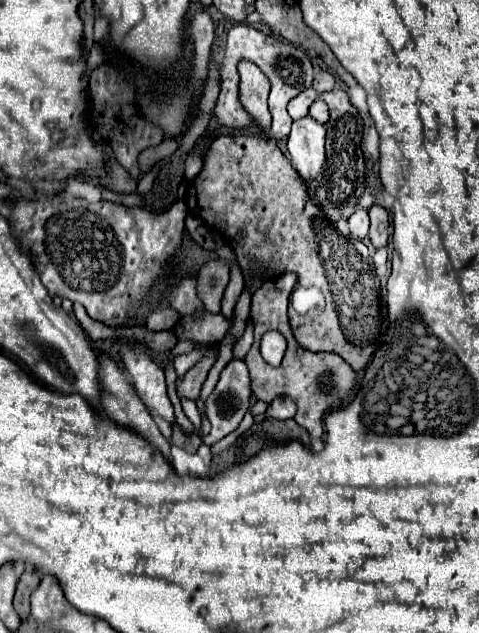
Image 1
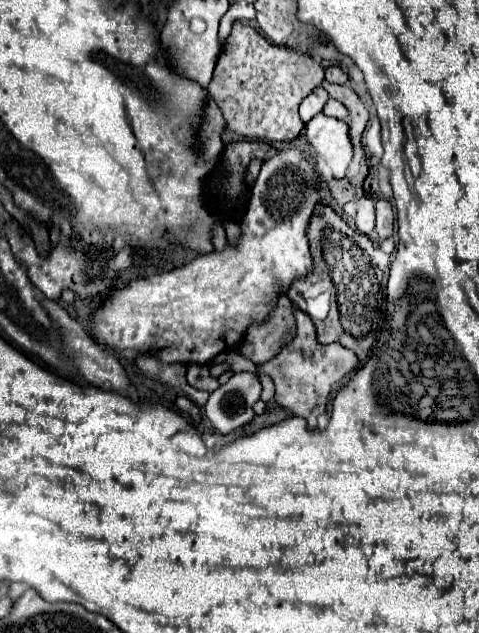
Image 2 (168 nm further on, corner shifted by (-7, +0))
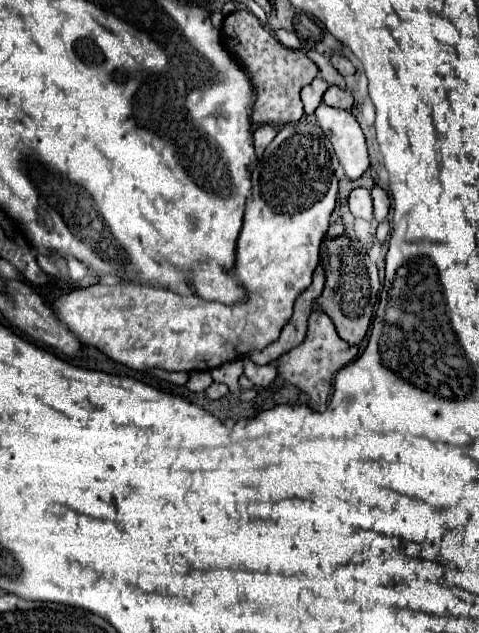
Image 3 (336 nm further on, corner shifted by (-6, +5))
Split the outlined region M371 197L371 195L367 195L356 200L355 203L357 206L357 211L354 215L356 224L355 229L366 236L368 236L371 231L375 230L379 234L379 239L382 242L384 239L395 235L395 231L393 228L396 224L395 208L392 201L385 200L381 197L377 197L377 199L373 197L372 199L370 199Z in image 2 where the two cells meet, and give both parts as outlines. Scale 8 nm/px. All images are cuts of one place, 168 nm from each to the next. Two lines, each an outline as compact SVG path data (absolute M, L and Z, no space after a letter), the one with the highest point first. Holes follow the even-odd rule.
M367 195L356 200L357 211L354 215L355 229L368 236L375 229L376 224L376 199Z
M377 197L376 199L376 224L375 231L379 234L381 242L395 235L394 225L396 224L395 208L392 201Z

